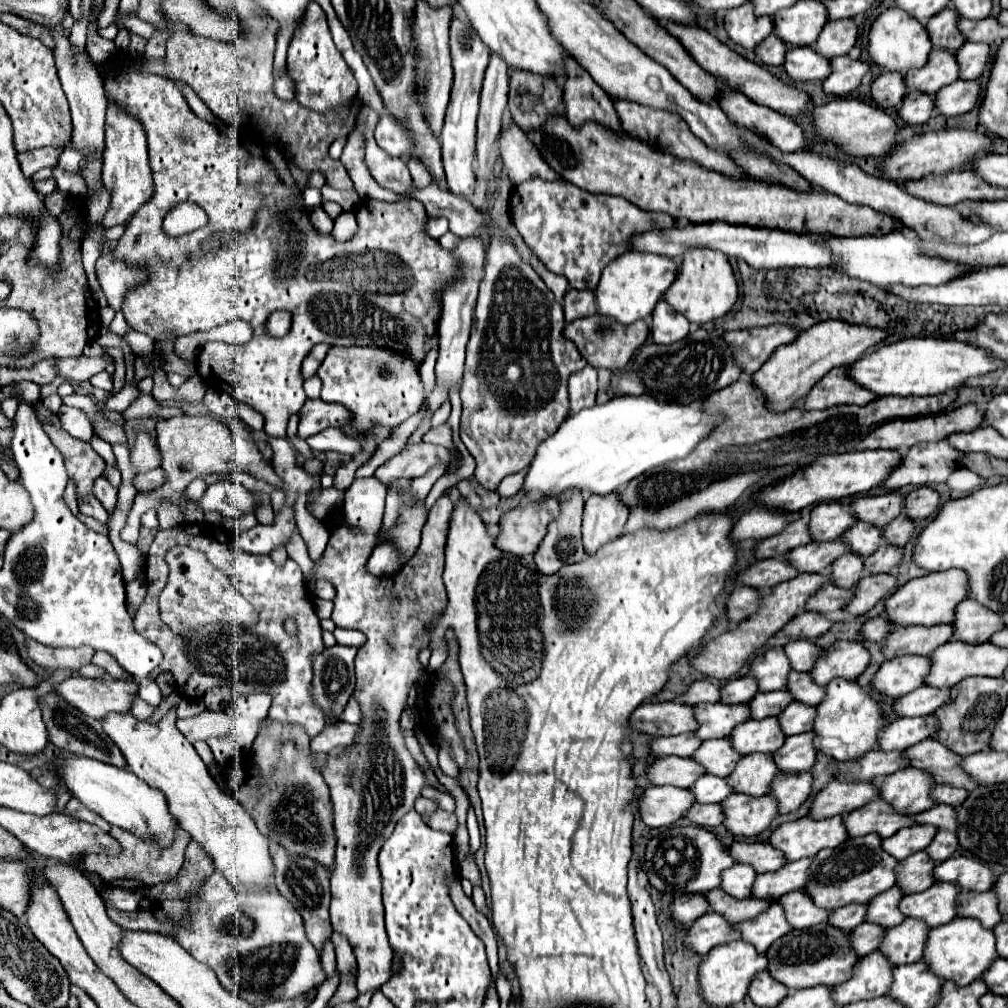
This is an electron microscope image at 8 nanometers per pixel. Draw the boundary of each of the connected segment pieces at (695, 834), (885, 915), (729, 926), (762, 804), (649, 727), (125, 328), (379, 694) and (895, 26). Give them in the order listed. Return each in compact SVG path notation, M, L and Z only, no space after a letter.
M684 826L684 828L678 828L678 832L682 836L688 836L700 852L698 872L696 876L692 876L692 880L688 880L682 892L692 894L692 892L708 892L718 888L722 872L736 864L736 860L728 854L728 848L718 840L716 834L700 826Z
M894 886L892 890L886 890L884 894L880 894L880 898L874 898L868 904L868 922L876 922L880 926L892 928L898 926L906 920L906 916L900 912L900 900L904 898L904 892Z
M708 912L692 924L686 936L686 944L700 956L706 956L714 946L732 942L736 938L742 938L742 934L732 922L728 922L718 912Z
M732 794L722 802L724 806L724 826L728 832L736 836L758 836L764 832L774 818L780 816L778 800L770 794L766 796L748 796L748 794Z
M682 702L642 704L630 718L630 726L650 736L676 736L688 730L696 730L698 722L694 706Z
M116 312L114 320L112 320L112 324L110 324L110 330L112 330L112 332L116 332L116 334L120 334L120 336L126 336L132 328L128 326L128 322L126 322L124 314L122 314L122 312Z
M375 476L356 480L346 490L344 524L334 530L326 552L314 562L316 580L324 578L336 588L332 620L336 626L350 626L366 634L366 644L356 654L356 698L362 706L364 720L360 724L358 742L344 750L344 758L330 756L324 768L324 780L330 788L334 804L336 858L330 880L332 904L330 916L334 930L348 936L358 960L358 992L378 990L388 982L388 964L392 948L384 930L382 886L378 872L378 852L392 834L396 822L414 810L416 798L424 786L430 786L410 752L404 748L398 730L400 714L406 706L408 692L418 672L420 648L428 646L428 630L432 618L442 614L446 606L446 588L442 582L444 548L450 530L452 502L444 492L432 506L422 528L422 542L404 568L388 578L374 578L366 572L366 563L376 545L388 488Z
M888 8L886 12L882 12L876 18L876 22L872 24L868 38L870 38L868 52L872 56L872 62L890 72L896 70L896 72L906 74L910 68L926 66L928 54L932 50L932 40L928 36L928 30L924 28L924 24L900 8Z

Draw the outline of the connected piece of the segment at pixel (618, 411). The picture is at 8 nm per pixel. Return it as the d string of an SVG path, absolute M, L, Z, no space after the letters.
M628 396L612 398L606 404L570 414L556 434L538 444L522 490L526 496L538 496L536 500L560 500L568 490L612 494L650 468L686 458L696 444L712 432L722 416L704 414L700 404L702 402L694 402L694 406L668 406L658 404L656 398Z

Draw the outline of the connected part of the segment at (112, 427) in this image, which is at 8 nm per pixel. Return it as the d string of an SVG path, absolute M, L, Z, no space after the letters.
M70 394L70 396L64 396L62 402L64 402L66 406L76 406L76 408L84 410L84 414L88 416L88 420L90 420L92 426L96 428L96 434L98 434L102 440L106 440L106 442L110 442L110 444L128 443L122 426L110 422L110 420L104 416L104 412L98 408L98 404L96 404L90 396Z

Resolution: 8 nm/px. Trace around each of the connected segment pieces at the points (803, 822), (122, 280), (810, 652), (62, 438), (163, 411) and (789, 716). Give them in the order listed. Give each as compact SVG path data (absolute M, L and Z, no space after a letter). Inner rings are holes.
M804 816L800 820L778 826L770 836L770 844L782 850L788 862L794 862L806 856L816 856L822 848L836 848L848 838L850 836L842 816L822 820Z
M112 252L106 256L100 256L96 262L96 276L104 290L104 296L108 300L108 306L114 310L120 310L122 296L132 288L144 282L144 272L138 268L130 268L122 262L112 260Z
M792 640L784 646L784 652L792 662L792 670L798 672L810 672L816 660L824 654L824 650L810 640Z
M42 422L42 428L64 454L68 478L74 482L76 492L78 492L80 512L86 516L92 516L100 522L108 522L108 514L104 512L104 506L92 492L94 480L102 474L102 468L104 468L102 456L98 456L88 442L82 442L82 440L70 436L64 428L60 428L52 422Z
M138 392L136 400L124 410L124 418L126 420L132 420L132 418L148 418L148 416L156 416L156 418L162 418L162 416L178 416L182 414L180 408L176 406L160 406L152 396L148 396L146 392Z
M792 702L784 714L778 716L780 724L784 726L784 734L800 734L800 732L810 732L814 728L816 720L816 706L802 704L802 702Z

